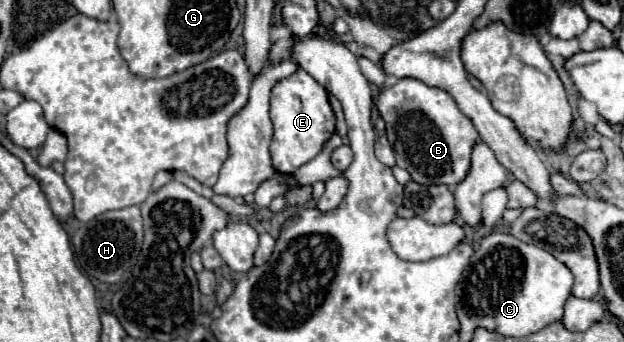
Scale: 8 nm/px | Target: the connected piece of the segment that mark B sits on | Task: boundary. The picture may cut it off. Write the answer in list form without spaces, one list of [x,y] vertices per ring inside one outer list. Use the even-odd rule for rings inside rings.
[[[402,78],[378,96],[378,112],[386,120],[386,136],[394,148],[396,164],[418,184],[460,184],[470,170],[470,154],[480,136],[458,110],[454,98],[416,78]]]

